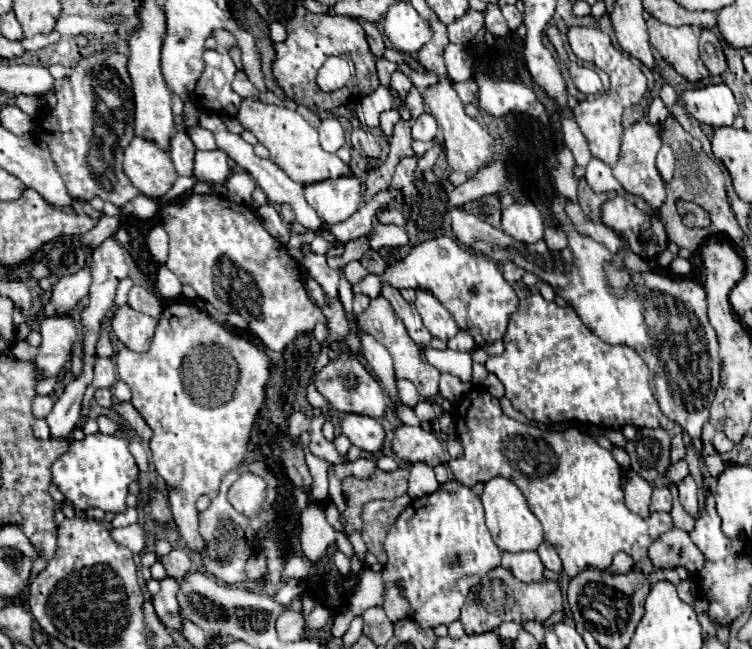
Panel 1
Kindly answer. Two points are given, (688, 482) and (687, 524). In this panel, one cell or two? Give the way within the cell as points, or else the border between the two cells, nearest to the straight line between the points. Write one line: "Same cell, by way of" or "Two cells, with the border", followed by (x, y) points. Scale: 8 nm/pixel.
Two cells, with the border (677, 485), (680, 504), (695, 519)

